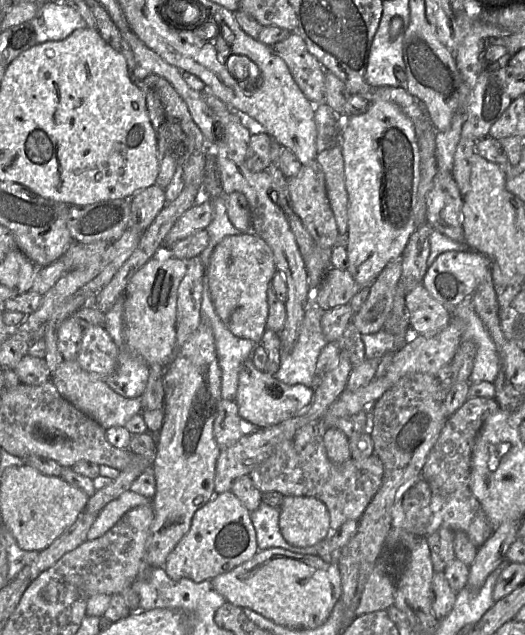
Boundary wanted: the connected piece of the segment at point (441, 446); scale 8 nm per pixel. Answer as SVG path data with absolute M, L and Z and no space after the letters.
M469 398L448 420L441 434L431 449L423 467L422 475L431 484L438 488L438 493L450 494L458 487L469 485L471 478L471 455L475 439L488 417L495 414L500 408L495 398Z

